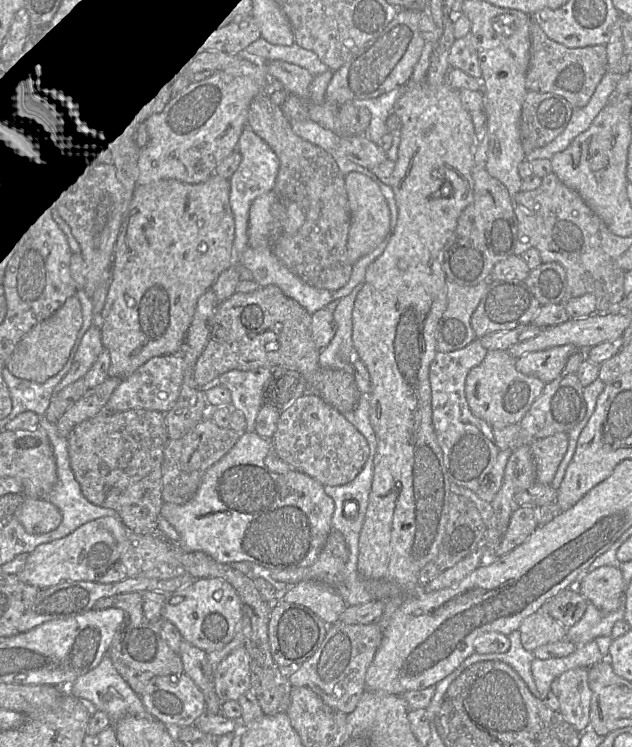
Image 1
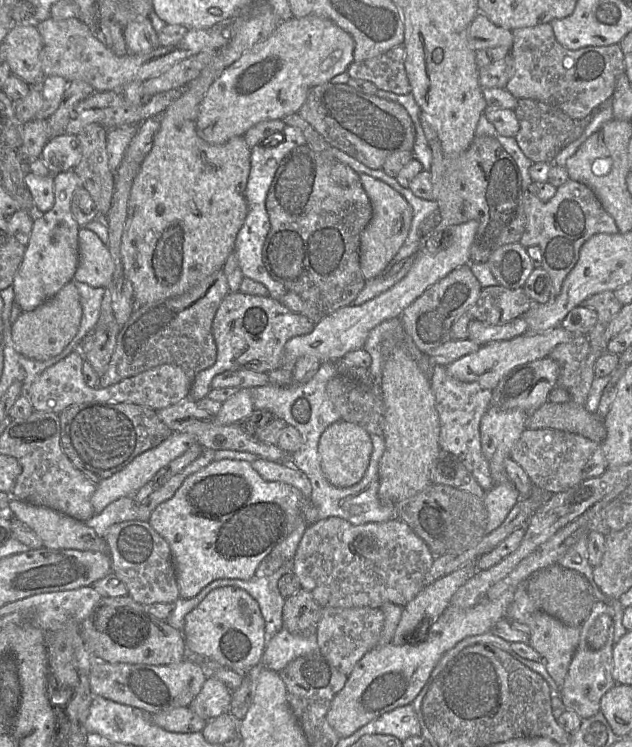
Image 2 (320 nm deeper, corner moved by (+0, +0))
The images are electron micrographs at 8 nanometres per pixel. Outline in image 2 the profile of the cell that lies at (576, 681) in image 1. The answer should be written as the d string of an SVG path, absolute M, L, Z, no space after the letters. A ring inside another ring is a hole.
M596 601L589 617L580 625L580 638L571 659L563 685L558 689L561 701L566 709L573 710L580 718L588 718L600 711L601 697L610 690L616 682L612 678L613 666L613 633L614 625L608 629L605 643L599 649L591 649L587 644L588 631L595 620L602 614L614 615L611 606L602 601Z

